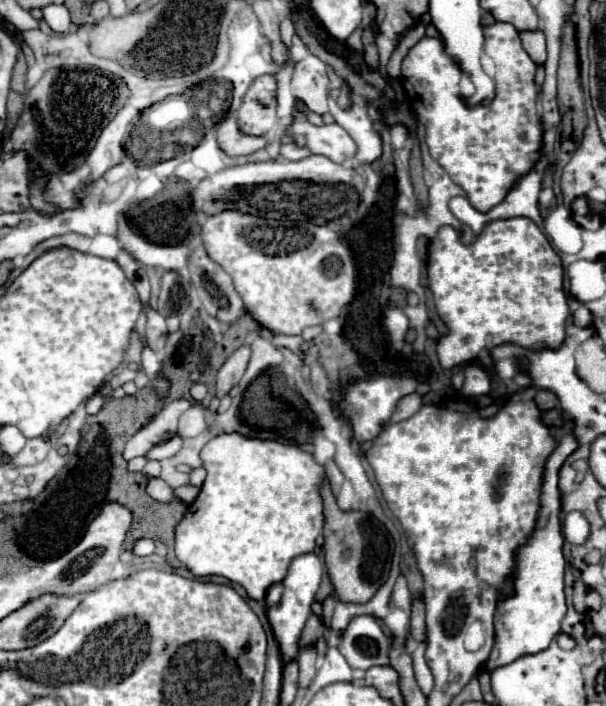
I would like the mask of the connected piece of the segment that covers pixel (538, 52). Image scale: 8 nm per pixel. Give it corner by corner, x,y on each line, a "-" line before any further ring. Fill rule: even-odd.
522,30
520,32
520,40
524,50
528,52
528,56
536,62
536,64
544,64
546,60
546,42
544,42
544,32
538,30

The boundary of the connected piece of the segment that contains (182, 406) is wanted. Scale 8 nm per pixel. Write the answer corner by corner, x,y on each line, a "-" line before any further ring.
184,398
178,400
170,400
166,402
160,412
142,428
138,430
124,448
124,458
130,460
134,456
144,456
150,448
154,448
168,432
176,432
178,430
178,418
180,414
190,408
190,402

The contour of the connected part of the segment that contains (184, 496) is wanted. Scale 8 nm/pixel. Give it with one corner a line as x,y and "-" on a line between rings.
182,484
182,486
178,486
178,488
174,490
174,494
176,494
176,498
182,500
184,504
192,504
192,502
196,500
196,496
200,494
200,488
194,486
194,484

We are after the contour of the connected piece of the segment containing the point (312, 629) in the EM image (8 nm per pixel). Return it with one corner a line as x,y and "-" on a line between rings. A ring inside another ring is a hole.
312,614
312,616
308,618
308,622
306,622
306,626
304,626
304,634
302,634
300,644
302,644
302,646
306,646
308,642
316,644
316,640
324,634
324,630
326,630
326,626
324,626
322,618
316,616
316,614

